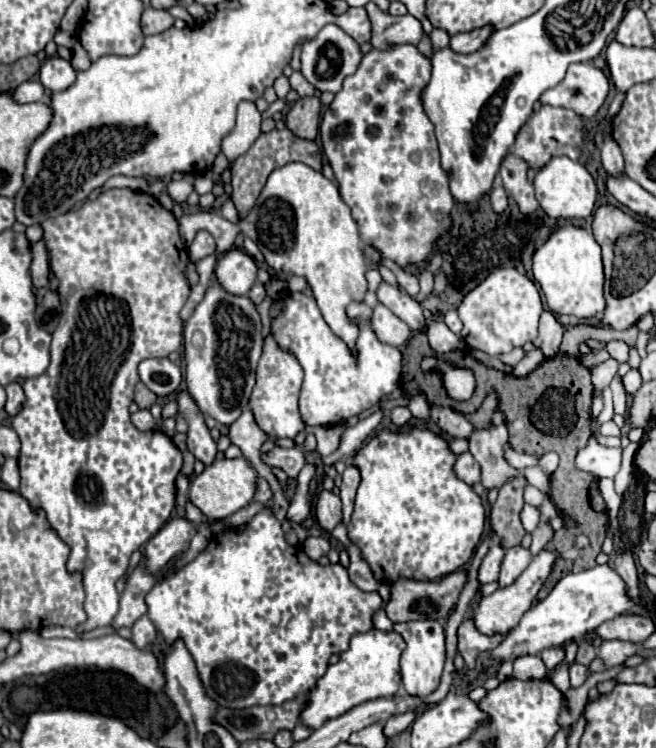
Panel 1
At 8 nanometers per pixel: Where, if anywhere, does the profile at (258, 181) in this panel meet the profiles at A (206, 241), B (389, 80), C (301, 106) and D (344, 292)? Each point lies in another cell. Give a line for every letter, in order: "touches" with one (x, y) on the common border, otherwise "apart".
A: apart
B: touches (321, 152)
C: touches (299, 136)
D: touches (269, 175)

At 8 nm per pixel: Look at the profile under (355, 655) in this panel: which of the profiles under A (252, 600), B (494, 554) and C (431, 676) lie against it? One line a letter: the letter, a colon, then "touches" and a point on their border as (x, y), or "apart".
A: touches (352, 636)
B: apart
C: touches (400, 655)

